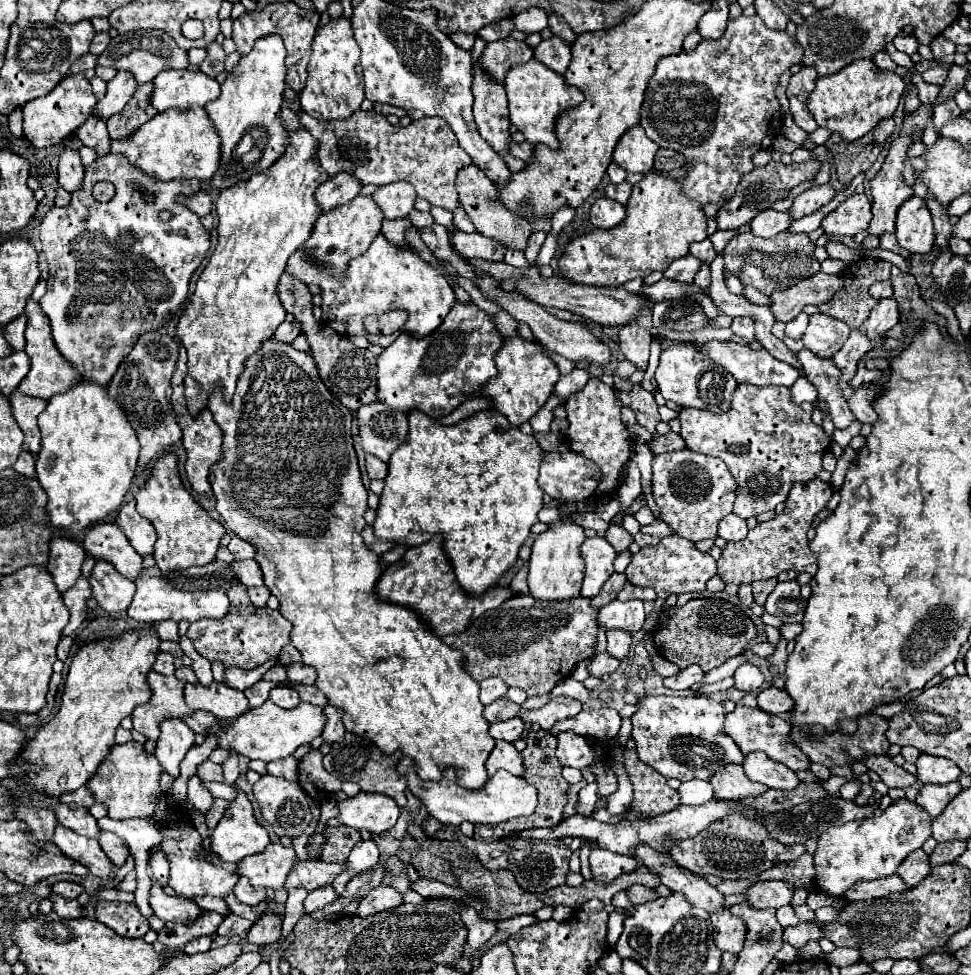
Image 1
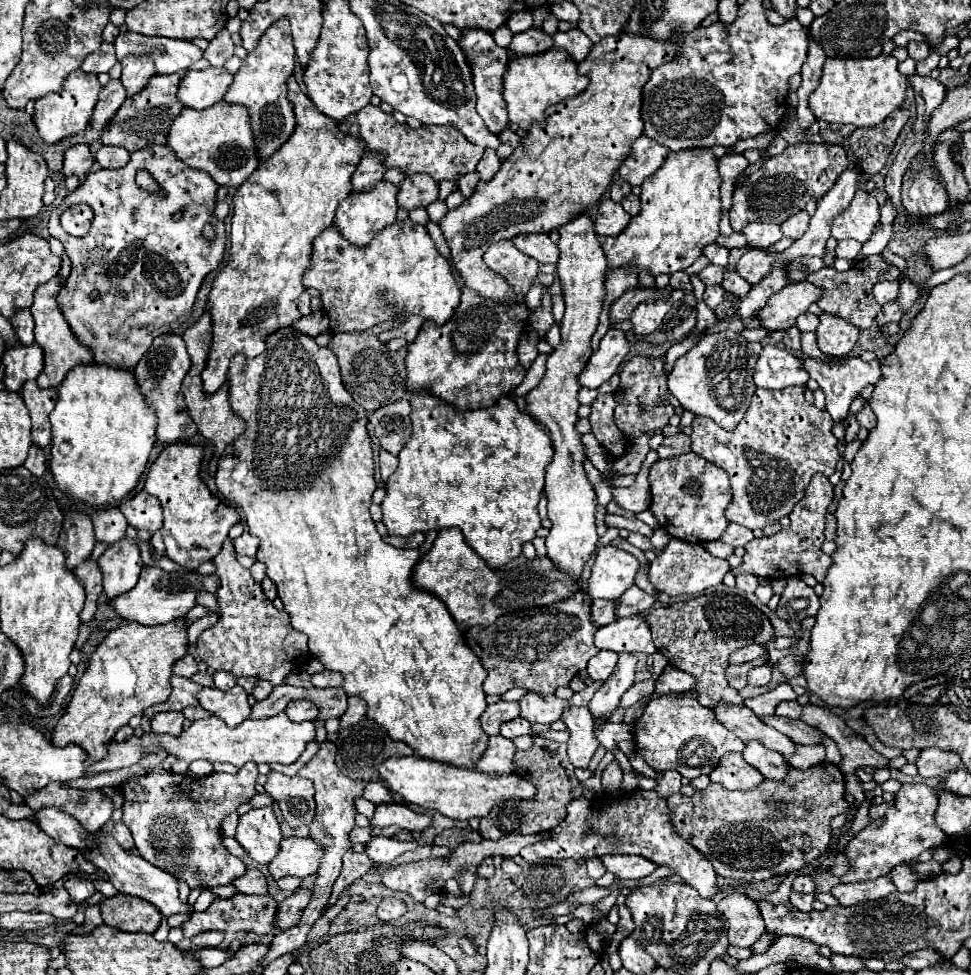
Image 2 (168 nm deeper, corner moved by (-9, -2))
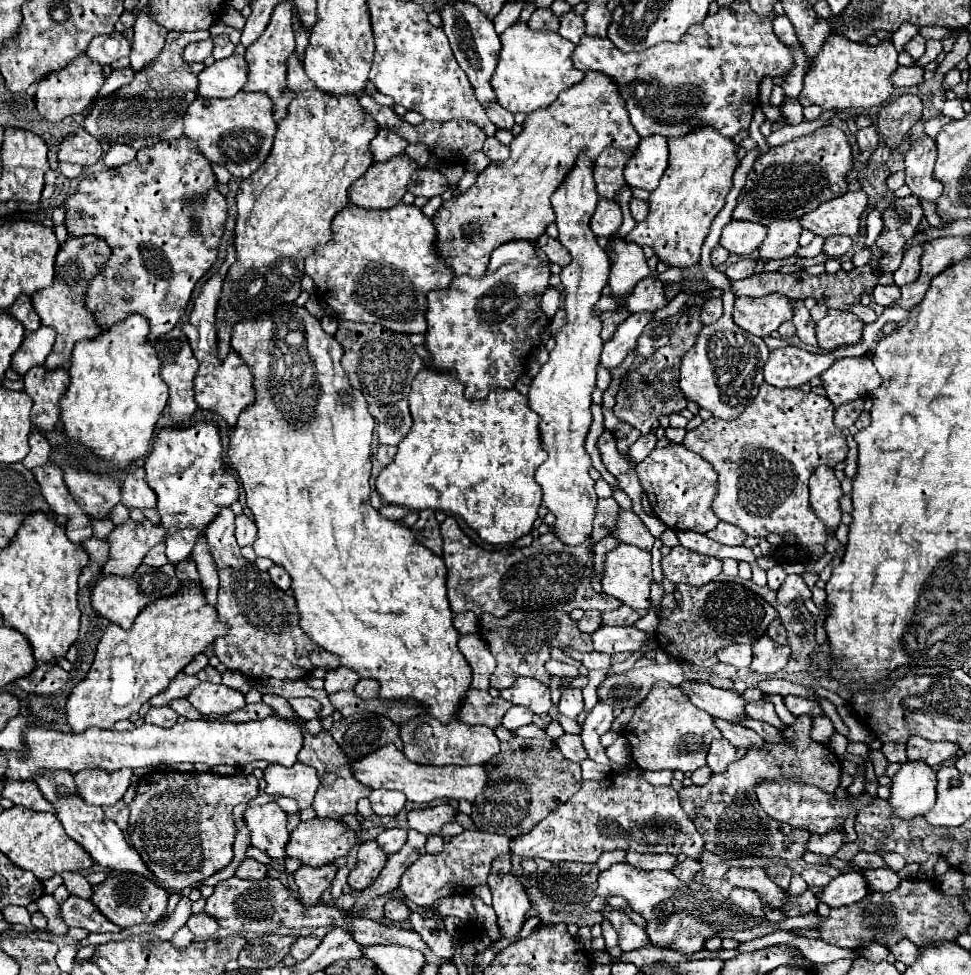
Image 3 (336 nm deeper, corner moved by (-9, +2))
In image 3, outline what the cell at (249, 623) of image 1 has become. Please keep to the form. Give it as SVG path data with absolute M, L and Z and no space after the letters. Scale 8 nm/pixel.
M222 509L222 513L212 521L212 525L206 527L206 543L212 559L216 561L218 573L220 573L220 591L218 591L218 619L228 625L228 633L224 637L218 637L212 643L214 655L224 663L228 669L240 671L248 679L258 679L258 677L276 677L276 679L302 679L306 677L314 667L324 667L324 669L334 669L338 665L338 657L326 653L320 645L310 641L302 629L298 629L298 609L294 605L294 599L280 591L268 577L268 573L258 571L254 563L244 559L240 555L240 547L234 537L234 513L232 509Z

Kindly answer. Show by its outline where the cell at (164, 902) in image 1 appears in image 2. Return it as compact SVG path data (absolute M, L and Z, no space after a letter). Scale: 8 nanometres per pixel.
M104 831L88 833L84 839L96 843L94 847L88 847L88 849L84 851L84 857L108 875L110 883L116 887L118 893L126 893L126 895L134 895L134 897L140 897L140 899L150 901L150 903L156 905L156 907L160 909L160 913L166 915L166 917L170 917L170 915L174 915L174 913L190 913L190 911L192 911L190 905L180 903L180 899L178 899L178 881L176 881L170 873L166 873L166 871L154 867L152 863L144 861L138 853L122 849L122 847L114 841L114 837L110 837L110 833L104 833Z

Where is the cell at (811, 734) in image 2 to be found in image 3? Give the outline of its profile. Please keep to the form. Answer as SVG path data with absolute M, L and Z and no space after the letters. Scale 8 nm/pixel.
M750 701L750 703L746 705L746 715L748 715L750 719L770 723L770 725L774 725L774 727L776 727L776 729L780 729L780 731L782 731L782 729L786 729L784 721L776 715L774 705L772 705L770 701Z

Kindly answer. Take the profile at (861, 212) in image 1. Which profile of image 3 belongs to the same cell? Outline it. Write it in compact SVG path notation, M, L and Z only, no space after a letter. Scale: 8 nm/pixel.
M848 191L836 199L818 205L814 211L800 219L804 229L822 237L848 235L856 237L860 229L860 217L868 209L868 195L860 191Z

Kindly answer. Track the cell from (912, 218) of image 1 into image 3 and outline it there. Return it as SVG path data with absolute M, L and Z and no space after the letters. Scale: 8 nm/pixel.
M932 137L916 139L906 153L906 185L912 195L930 203L936 203L942 195L942 181L934 177L934 161L936 161L936 143Z

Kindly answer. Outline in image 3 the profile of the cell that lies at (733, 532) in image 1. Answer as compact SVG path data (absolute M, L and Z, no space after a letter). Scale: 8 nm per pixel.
M720 521L716 525L716 529L710 531L708 537L718 541L718 543L722 543L722 545L742 545L744 539L746 539L746 533L742 533L742 529L738 529L736 525Z

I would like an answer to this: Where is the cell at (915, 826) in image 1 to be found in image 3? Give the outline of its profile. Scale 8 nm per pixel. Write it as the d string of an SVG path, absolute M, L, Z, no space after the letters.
M906 761L892 779L892 805L894 819L912 821L926 815L936 803L936 771L918 761Z

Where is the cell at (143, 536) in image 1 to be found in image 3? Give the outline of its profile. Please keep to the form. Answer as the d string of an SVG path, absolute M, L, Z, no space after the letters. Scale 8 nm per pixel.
M136 467L126 475L122 485L122 503L128 509L150 509L156 507L156 493L144 479L144 469Z

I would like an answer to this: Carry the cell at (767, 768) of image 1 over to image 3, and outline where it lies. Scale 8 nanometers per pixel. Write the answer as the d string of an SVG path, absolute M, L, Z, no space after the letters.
M716 721L718 727L722 729L722 735L734 745L734 747L742 747L742 749L750 749L750 747L762 747L766 741L752 729L742 727L742 725L730 725L728 721Z

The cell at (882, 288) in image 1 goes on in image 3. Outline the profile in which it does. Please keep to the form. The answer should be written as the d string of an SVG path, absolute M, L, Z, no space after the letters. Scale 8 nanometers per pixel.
M876 285L872 293L872 299L882 307L890 307L898 297L900 297L900 289L896 285Z

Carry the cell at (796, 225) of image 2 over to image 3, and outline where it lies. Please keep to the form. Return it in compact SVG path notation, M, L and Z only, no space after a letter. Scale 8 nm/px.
M782 219L782 221L770 223L766 241L758 249L760 257L764 257L764 259L786 259L786 257L794 255L794 251L798 249L800 233L802 233L800 219Z

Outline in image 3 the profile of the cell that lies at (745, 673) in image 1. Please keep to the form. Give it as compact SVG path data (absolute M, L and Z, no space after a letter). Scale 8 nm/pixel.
M766 635L760 637L754 645L752 645L754 657L752 657L752 665L750 669L754 673L760 675L774 675L780 669L784 669L784 665L788 663L790 657L790 647L788 645L780 645L772 639L768 639Z

